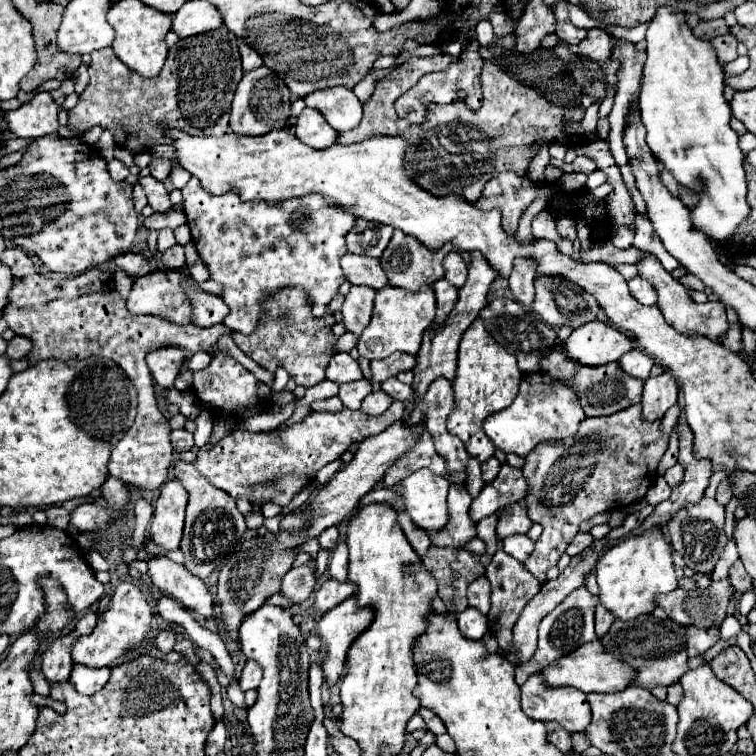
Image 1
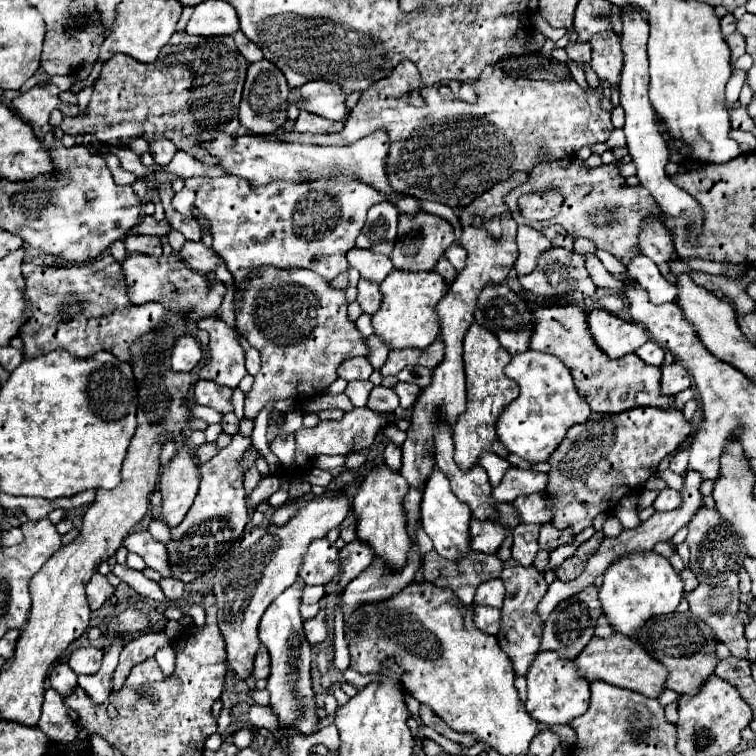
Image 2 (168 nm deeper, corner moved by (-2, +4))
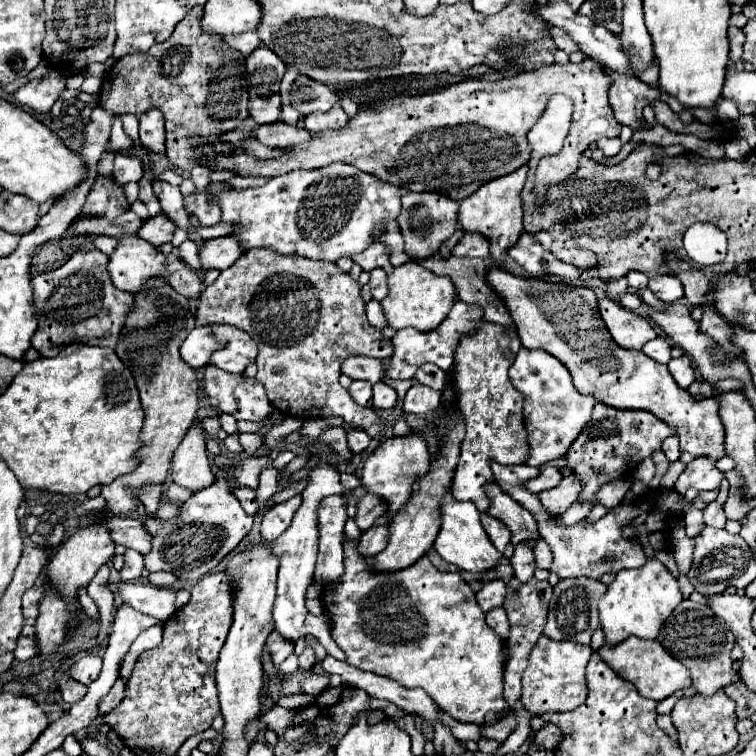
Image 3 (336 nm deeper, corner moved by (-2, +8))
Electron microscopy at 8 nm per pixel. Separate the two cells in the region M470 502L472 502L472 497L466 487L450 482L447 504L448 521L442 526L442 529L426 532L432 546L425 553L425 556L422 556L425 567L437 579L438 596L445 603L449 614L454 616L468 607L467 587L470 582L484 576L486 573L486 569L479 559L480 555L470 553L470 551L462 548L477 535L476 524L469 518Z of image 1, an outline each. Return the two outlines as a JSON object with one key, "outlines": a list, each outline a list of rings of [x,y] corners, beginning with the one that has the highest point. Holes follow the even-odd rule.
{"outlines":[[[[450,482],[447,504],[448,521],[442,526],[442,529],[426,532],[432,545],[442,548],[462,548],[467,542],[476,537],[476,524],[474,524],[474,521],[470,521],[468,513],[470,502],[472,502],[472,497],[469,495],[469,491],[467,491],[466,487]]],[[[432,545],[422,556],[423,563],[438,583],[438,596],[449,614],[456,616],[468,607],[467,587],[484,576],[486,569],[480,555],[464,548],[442,548]]]]}

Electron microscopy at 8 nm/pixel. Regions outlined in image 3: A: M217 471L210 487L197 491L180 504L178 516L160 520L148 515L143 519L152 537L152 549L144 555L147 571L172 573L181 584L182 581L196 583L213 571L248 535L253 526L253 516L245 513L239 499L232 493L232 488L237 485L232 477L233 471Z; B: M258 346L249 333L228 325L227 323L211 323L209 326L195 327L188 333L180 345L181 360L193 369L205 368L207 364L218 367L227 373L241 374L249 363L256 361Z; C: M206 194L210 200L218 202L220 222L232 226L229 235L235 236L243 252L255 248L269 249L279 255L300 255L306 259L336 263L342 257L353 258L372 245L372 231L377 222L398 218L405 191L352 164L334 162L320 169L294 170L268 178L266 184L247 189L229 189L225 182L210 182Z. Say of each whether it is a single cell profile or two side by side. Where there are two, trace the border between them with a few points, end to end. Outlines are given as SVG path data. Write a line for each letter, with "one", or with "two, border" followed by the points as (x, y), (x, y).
A: one
B: two, border (208, 326), (212, 336), (221, 345), (209, 357), (209, 363)
C: one

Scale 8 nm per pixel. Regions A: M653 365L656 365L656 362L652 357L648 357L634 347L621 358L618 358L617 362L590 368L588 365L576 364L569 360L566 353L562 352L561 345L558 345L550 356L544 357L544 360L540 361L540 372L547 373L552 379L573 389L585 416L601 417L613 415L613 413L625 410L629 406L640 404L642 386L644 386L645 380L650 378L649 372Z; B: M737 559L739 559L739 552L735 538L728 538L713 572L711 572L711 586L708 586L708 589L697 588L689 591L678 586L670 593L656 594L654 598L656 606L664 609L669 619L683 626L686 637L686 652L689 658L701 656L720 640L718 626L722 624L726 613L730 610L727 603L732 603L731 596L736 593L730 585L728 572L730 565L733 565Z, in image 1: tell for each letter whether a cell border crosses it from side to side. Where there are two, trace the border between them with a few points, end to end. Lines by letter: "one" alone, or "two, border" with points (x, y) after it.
A: two, border (617, 362), (618, 366), (627, 375), (644, 381)
B: two, border (683, 626), (687, 624), (699, 627), (717, 626)

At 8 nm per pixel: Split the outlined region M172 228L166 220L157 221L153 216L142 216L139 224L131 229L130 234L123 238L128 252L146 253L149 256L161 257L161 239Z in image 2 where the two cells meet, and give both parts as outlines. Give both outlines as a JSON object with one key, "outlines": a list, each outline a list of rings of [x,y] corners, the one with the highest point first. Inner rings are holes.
{"outlines":[[[[142,216],[139,224],[131,229],[130,234],[145,234],[149,236],[167,235],[172,228],[166,220],[157,221],[153,216]]],[[[127,234],[123,240],[128,252],[146,253],[153,257],[161,257],[162,255],[161,239],[158,236]]]]}

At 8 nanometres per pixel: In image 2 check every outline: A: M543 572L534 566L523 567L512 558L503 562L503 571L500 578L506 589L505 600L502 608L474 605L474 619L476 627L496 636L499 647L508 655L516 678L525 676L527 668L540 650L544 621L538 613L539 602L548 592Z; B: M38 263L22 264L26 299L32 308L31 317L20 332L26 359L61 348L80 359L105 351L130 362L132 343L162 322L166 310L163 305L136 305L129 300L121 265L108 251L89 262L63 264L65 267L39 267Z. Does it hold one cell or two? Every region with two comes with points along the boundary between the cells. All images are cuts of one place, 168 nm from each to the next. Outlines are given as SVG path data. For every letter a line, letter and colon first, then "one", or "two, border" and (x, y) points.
A: two, border (501, 608), (501, 624), (496, 636)
B: one

